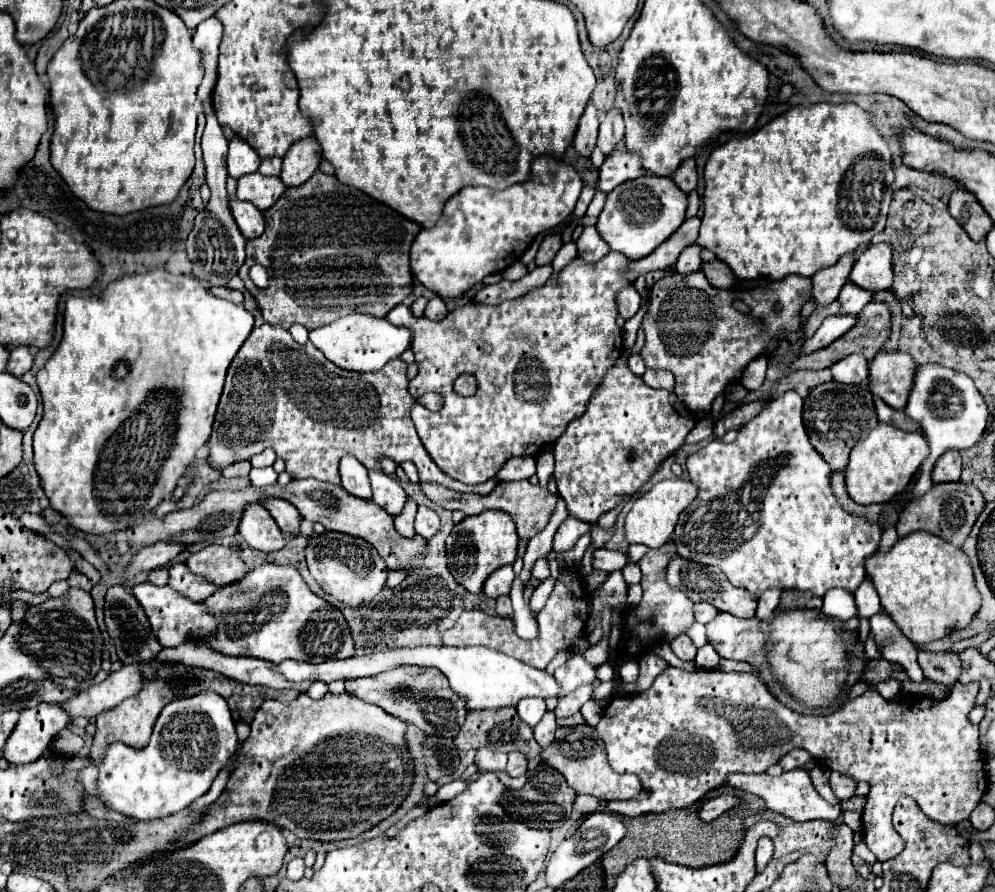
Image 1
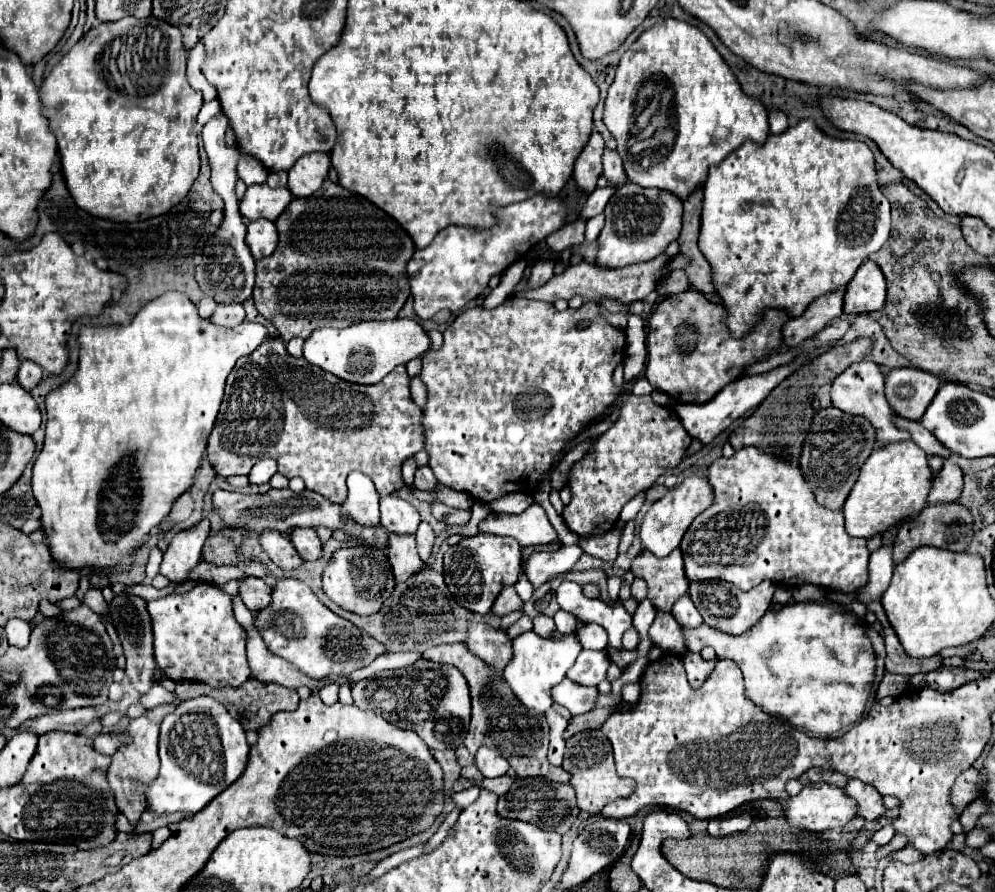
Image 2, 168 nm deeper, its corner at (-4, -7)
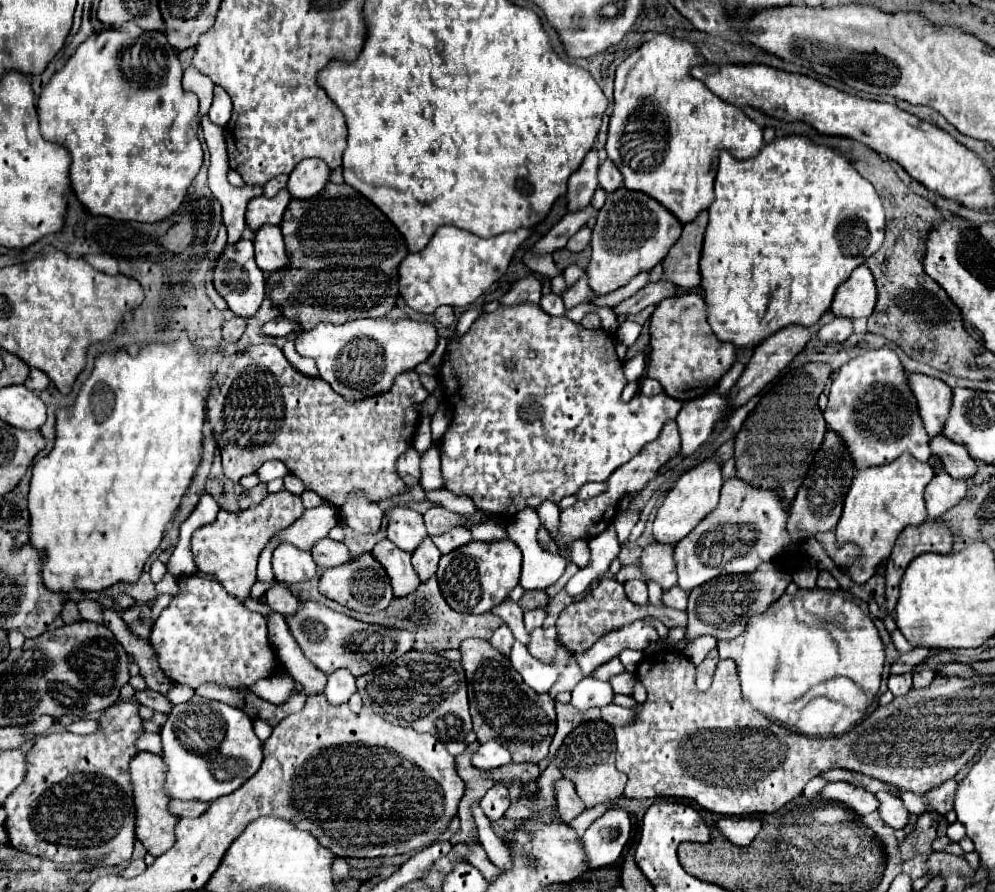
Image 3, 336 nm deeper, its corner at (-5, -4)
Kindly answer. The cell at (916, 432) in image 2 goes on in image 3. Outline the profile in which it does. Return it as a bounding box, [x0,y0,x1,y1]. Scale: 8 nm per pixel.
[930,435,978,479]

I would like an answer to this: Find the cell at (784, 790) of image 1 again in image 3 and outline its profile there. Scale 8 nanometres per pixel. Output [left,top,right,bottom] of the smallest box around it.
[818,781,878,815]

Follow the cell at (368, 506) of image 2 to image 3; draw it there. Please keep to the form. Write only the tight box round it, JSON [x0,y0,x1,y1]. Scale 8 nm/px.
[340,493,382,533]

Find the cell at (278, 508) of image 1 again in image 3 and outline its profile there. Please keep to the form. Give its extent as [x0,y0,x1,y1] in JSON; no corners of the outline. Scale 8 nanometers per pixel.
[312,539,356,569]

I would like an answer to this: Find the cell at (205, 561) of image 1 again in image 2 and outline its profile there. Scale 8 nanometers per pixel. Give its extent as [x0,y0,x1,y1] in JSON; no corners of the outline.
[237,576,271,612]

